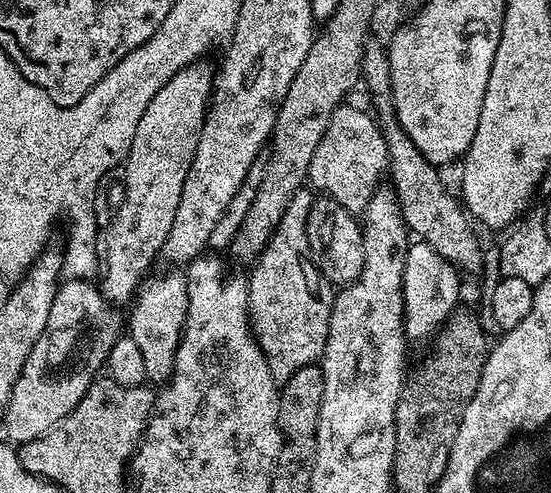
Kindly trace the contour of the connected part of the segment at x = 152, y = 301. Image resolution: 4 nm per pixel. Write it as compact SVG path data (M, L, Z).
M168 270L172 271L158 276L148 288L145 286L130 307L132 309L130 334L134 341L138 341L142 357L146 357L148 379L153 384L158 383L156 385L166 384L175 369L176 350L187 319L187 277L183 270Z

